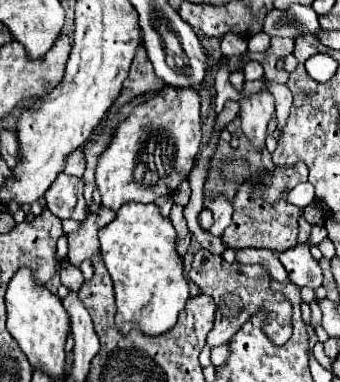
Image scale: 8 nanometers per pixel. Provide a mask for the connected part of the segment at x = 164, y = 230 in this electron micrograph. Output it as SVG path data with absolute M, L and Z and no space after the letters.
M127 203L117 217L99 231L101 257L115 287L117 315L121 333L139 329L145 335L163 335L177 323L177 315L189 299L189 283L183 275L183 259L175 249L177 233L155 203Z

